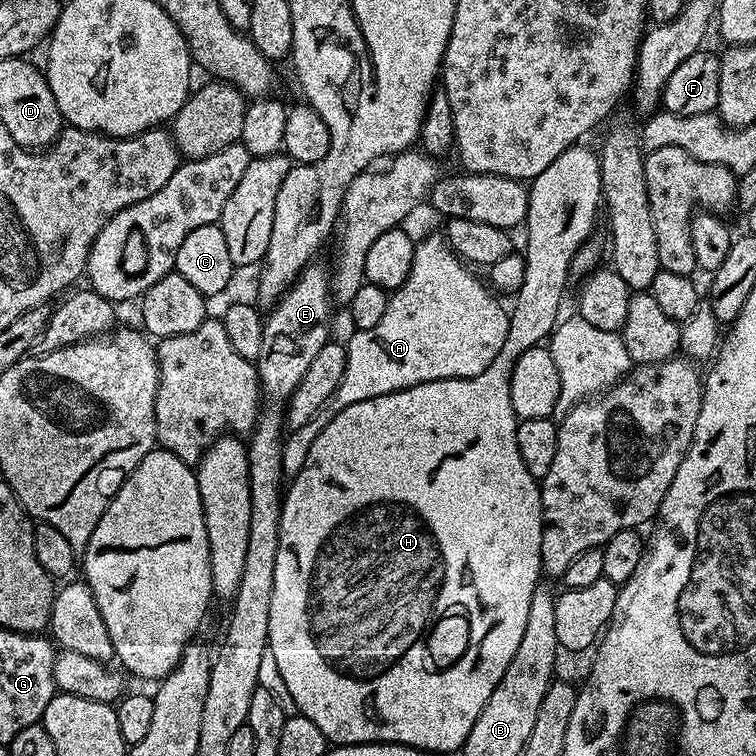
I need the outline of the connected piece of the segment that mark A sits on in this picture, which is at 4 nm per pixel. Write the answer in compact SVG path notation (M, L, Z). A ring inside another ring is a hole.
M443 235L428 236L417 243L410 274L404 285L389 295L386 314L379 320L378 326L353 331L353 336L346 340L346 374L342 374L342 382L338 382L338 390L334 390L332 395L330 408L333 413L342 411L346 406L354 406L354 402L366 402L366 398L394 394L426 382L460 381L462 378L482 376L487 368L499 361L496 359L501 359L509 313L499 304L501 301L493 295L489 285L471 271L475 272L453 252L452 245Z

